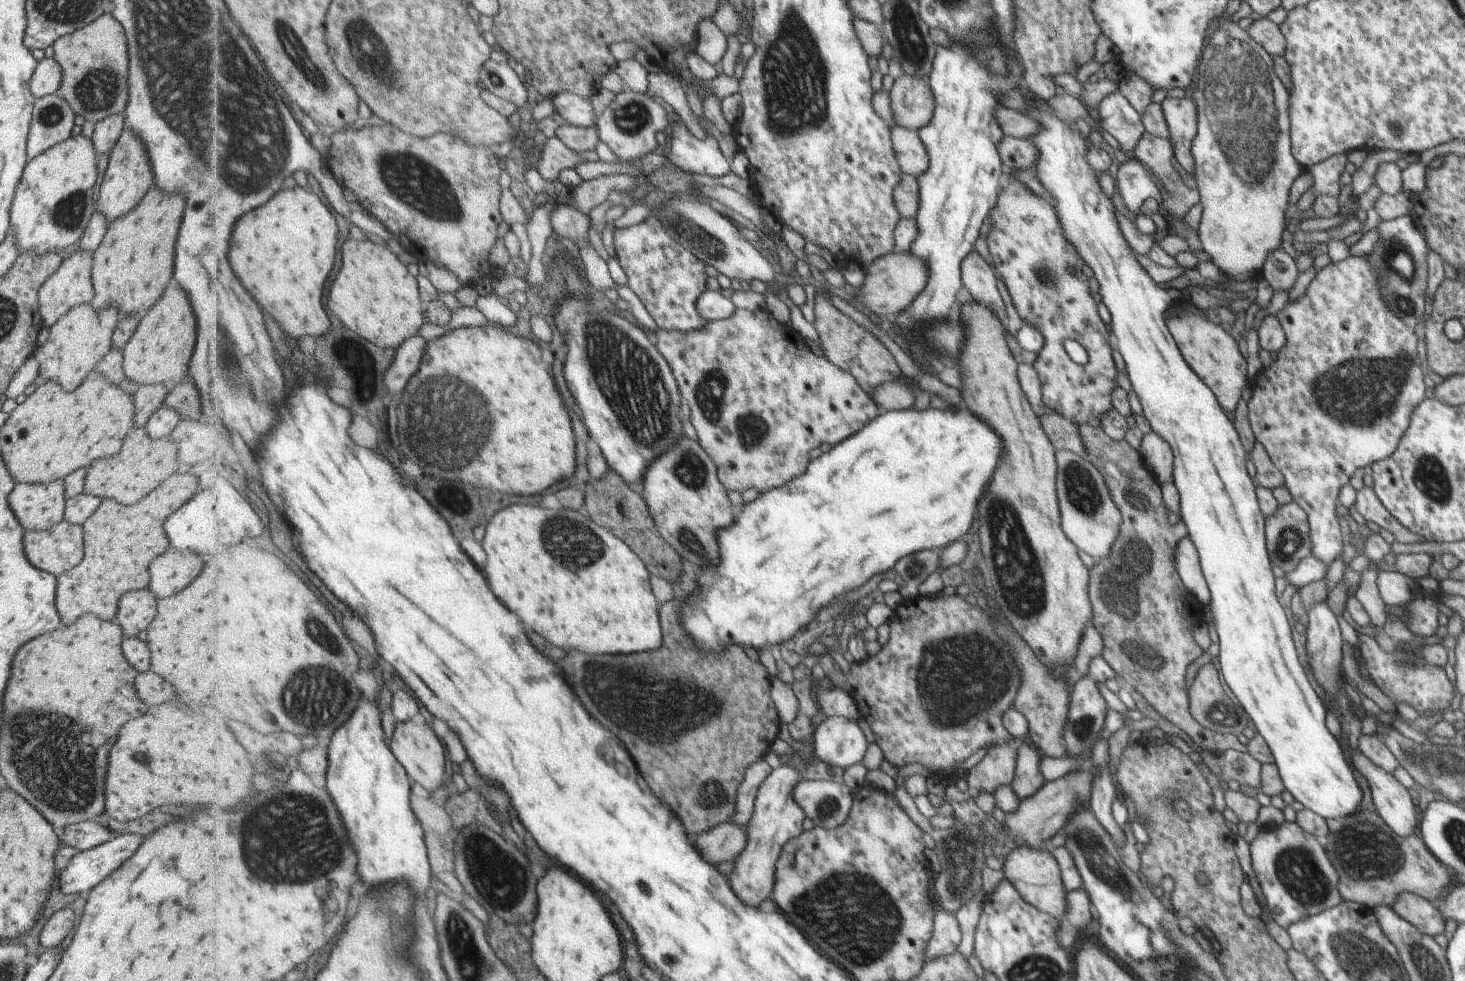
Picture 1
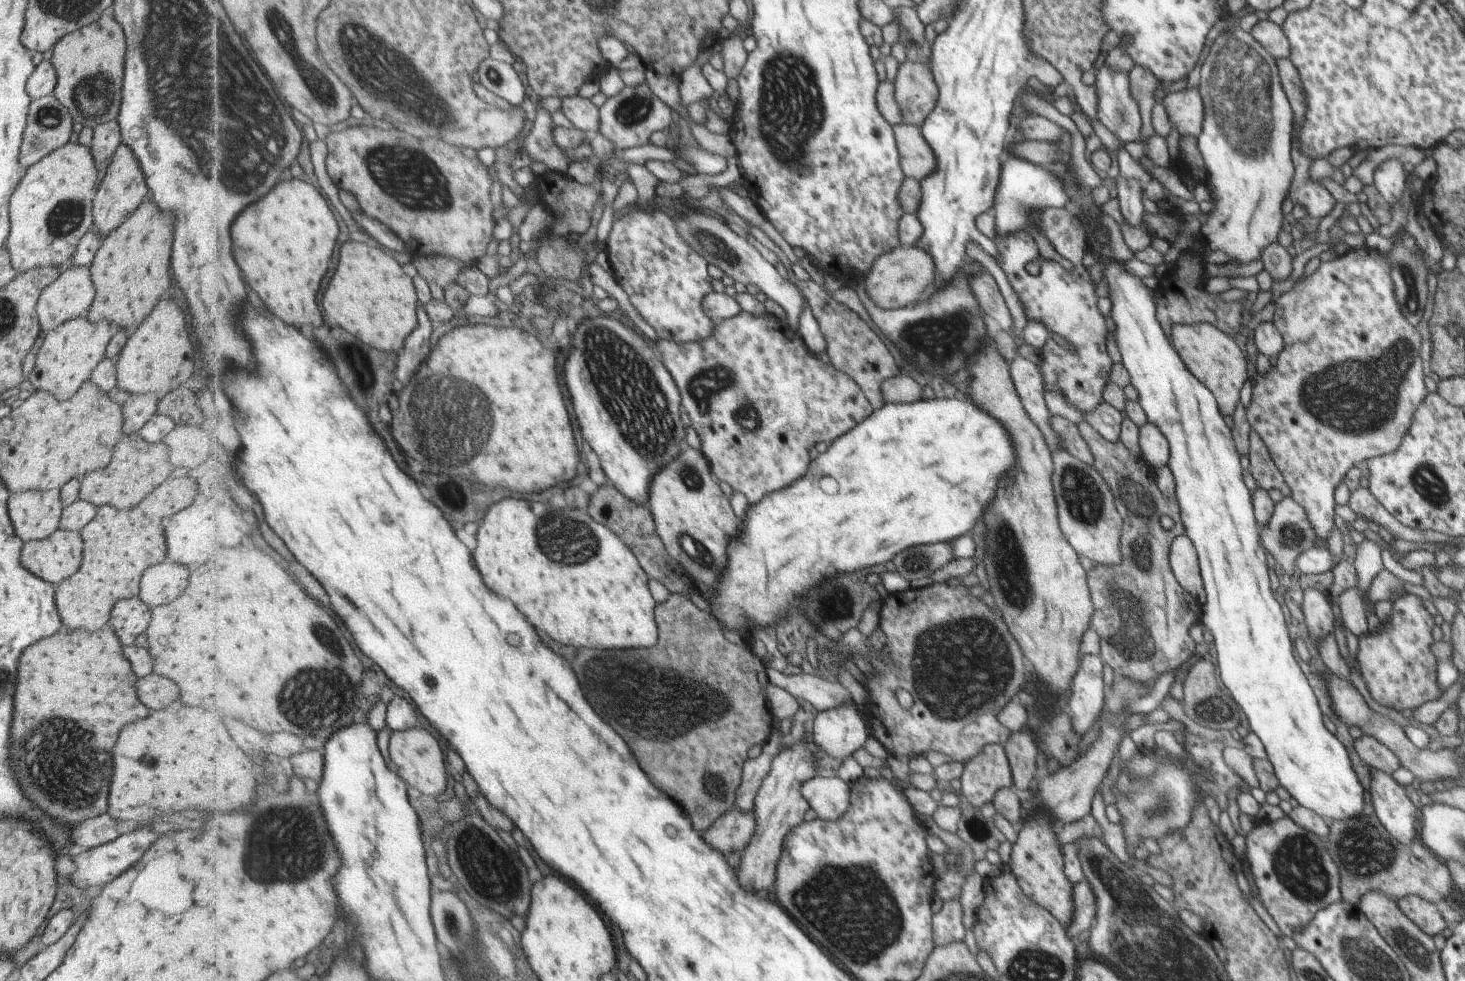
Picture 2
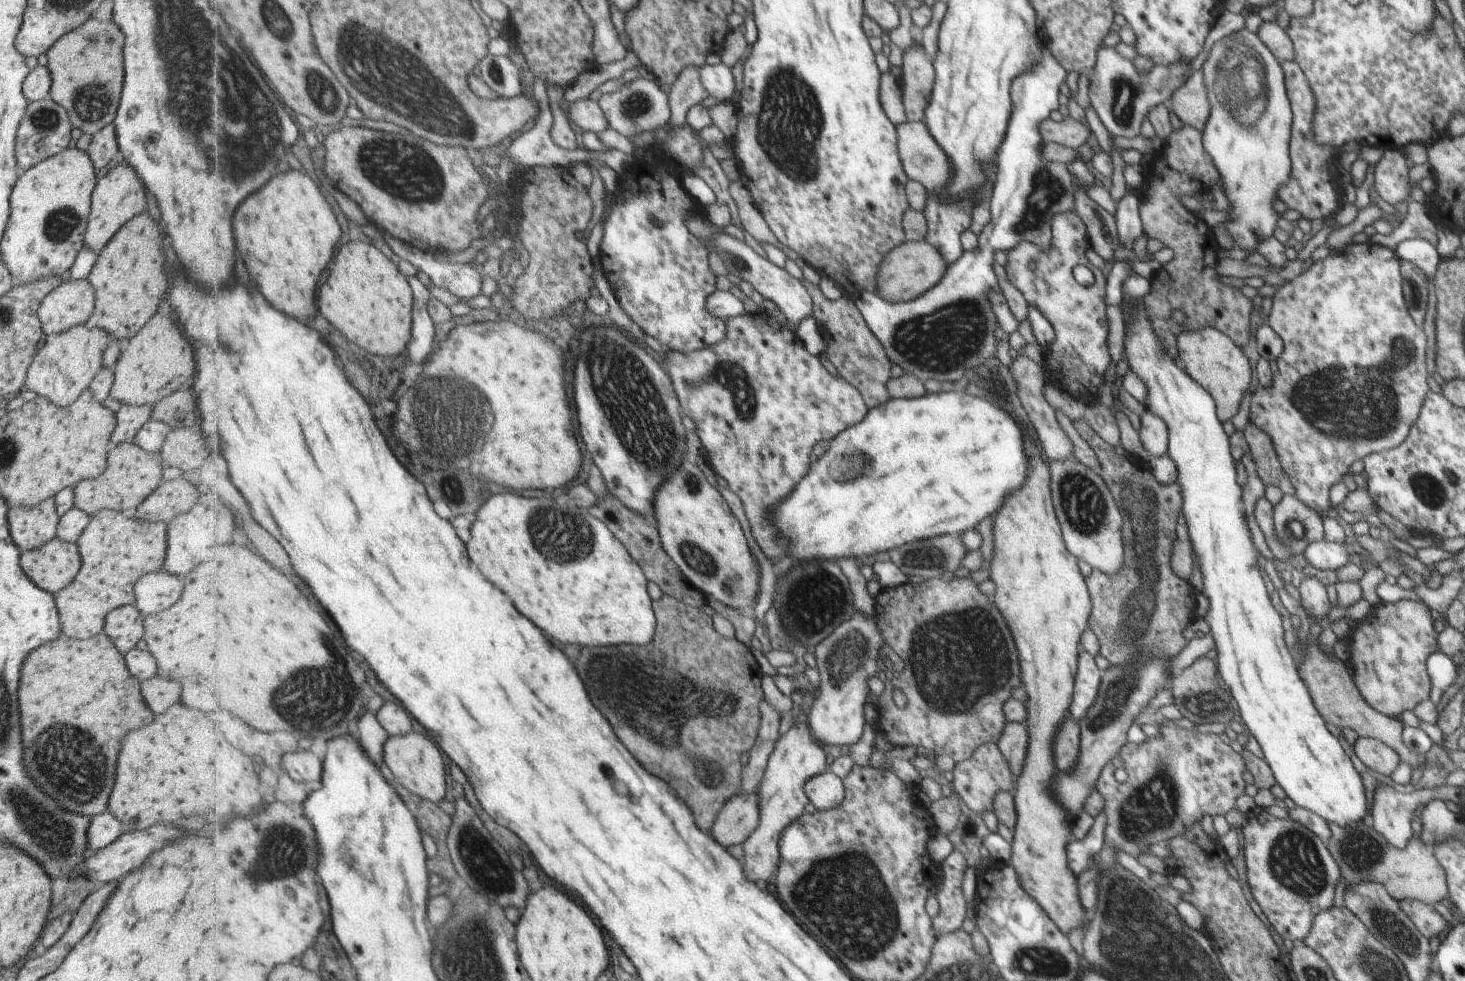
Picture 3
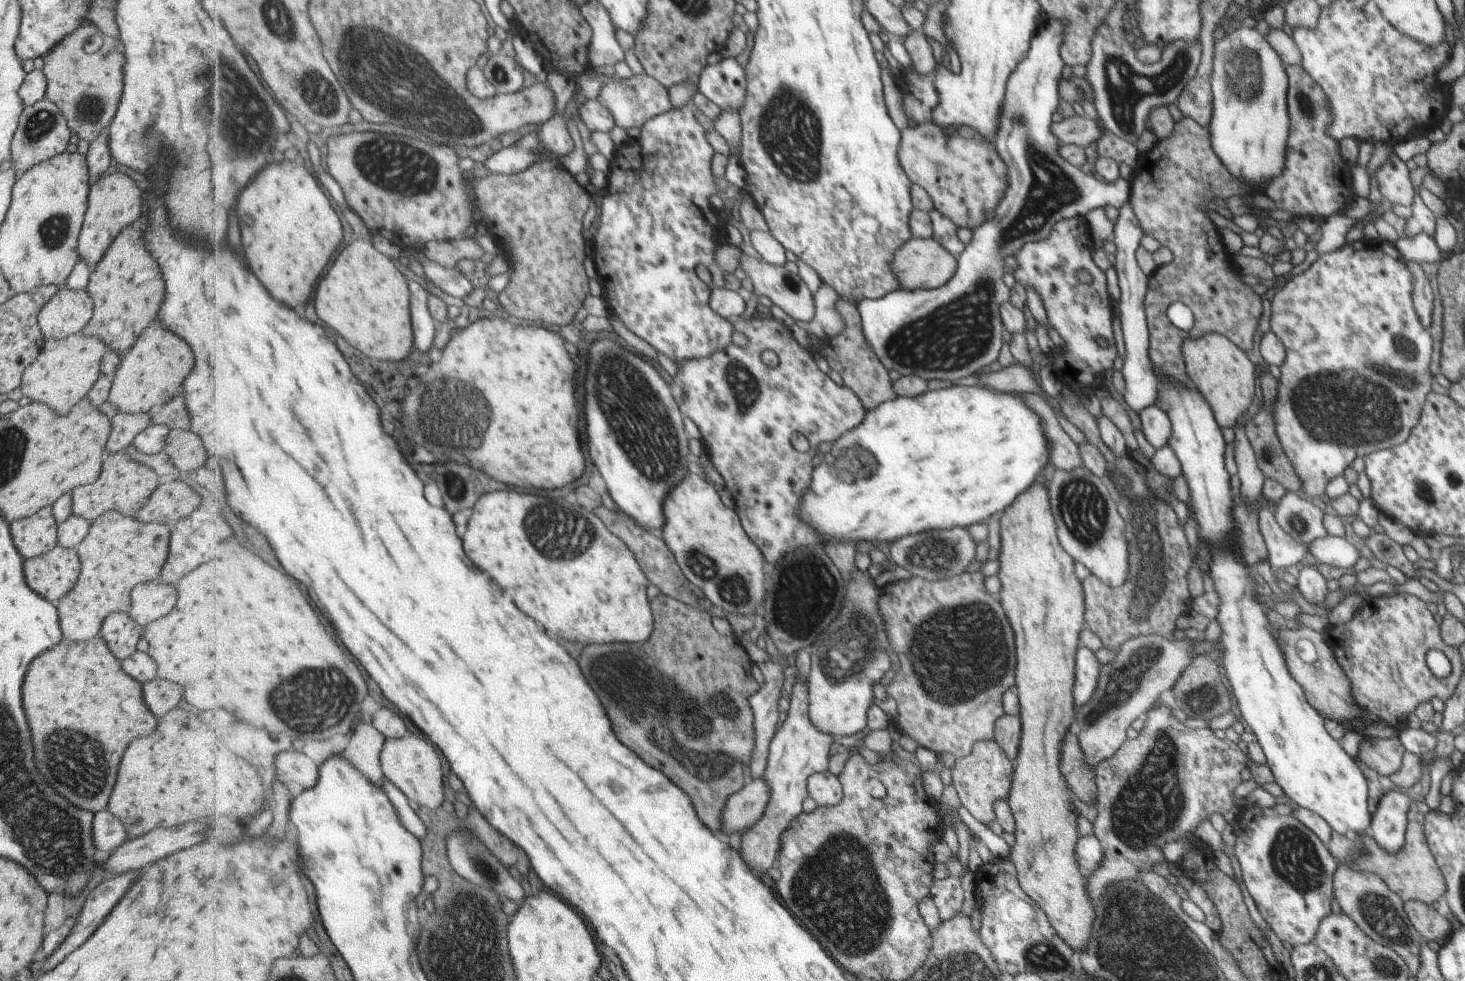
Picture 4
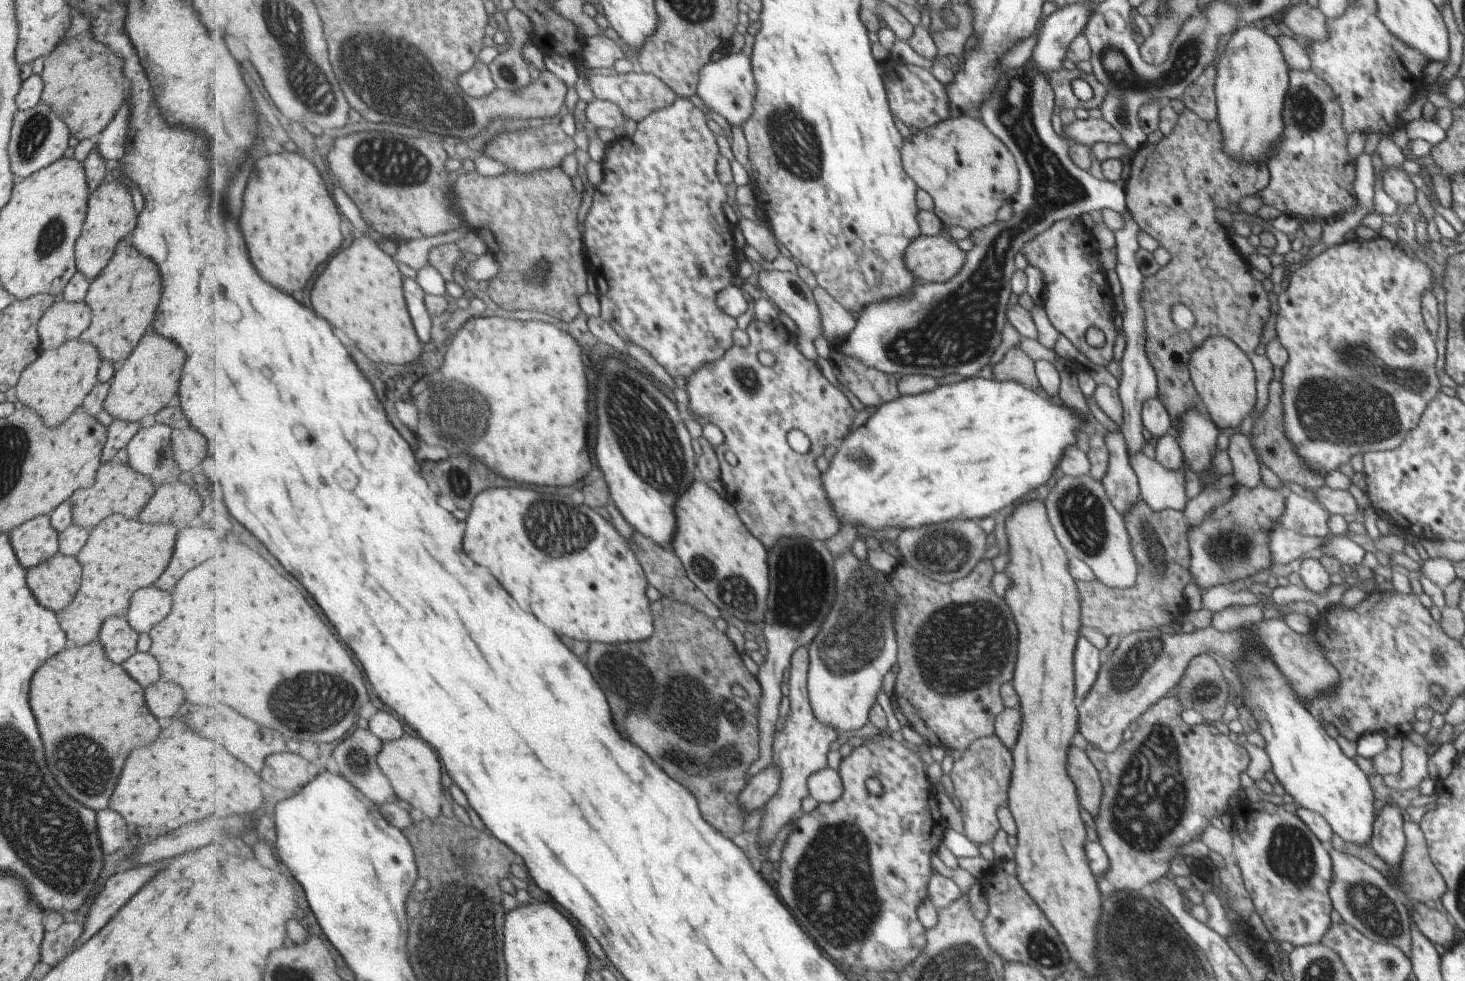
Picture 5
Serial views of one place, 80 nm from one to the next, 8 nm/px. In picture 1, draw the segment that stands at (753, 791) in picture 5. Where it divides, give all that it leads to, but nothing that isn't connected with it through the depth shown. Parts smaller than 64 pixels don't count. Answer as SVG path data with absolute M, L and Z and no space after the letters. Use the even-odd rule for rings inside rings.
M727 820L707 833L695 836L695 846L703 850L707 862L735 862L747 846L748 826L737 826Z

